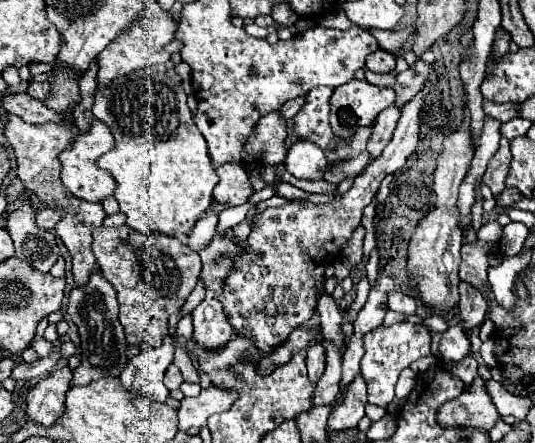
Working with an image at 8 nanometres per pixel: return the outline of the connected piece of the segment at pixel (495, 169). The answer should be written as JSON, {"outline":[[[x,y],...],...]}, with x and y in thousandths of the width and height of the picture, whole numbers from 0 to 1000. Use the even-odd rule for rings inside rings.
{"outline":[[[936,307],[933,321],[933,339],[929,348],[918,357],[910,388],[903,397],[903,415],[910,415],[921,433],[921,442],[929,447],[940,424],[944,424],[944,402],[951,393],[951,366],[955,366],[955,343],[951,343],[951,316],[944,316],[944,307]]]}

